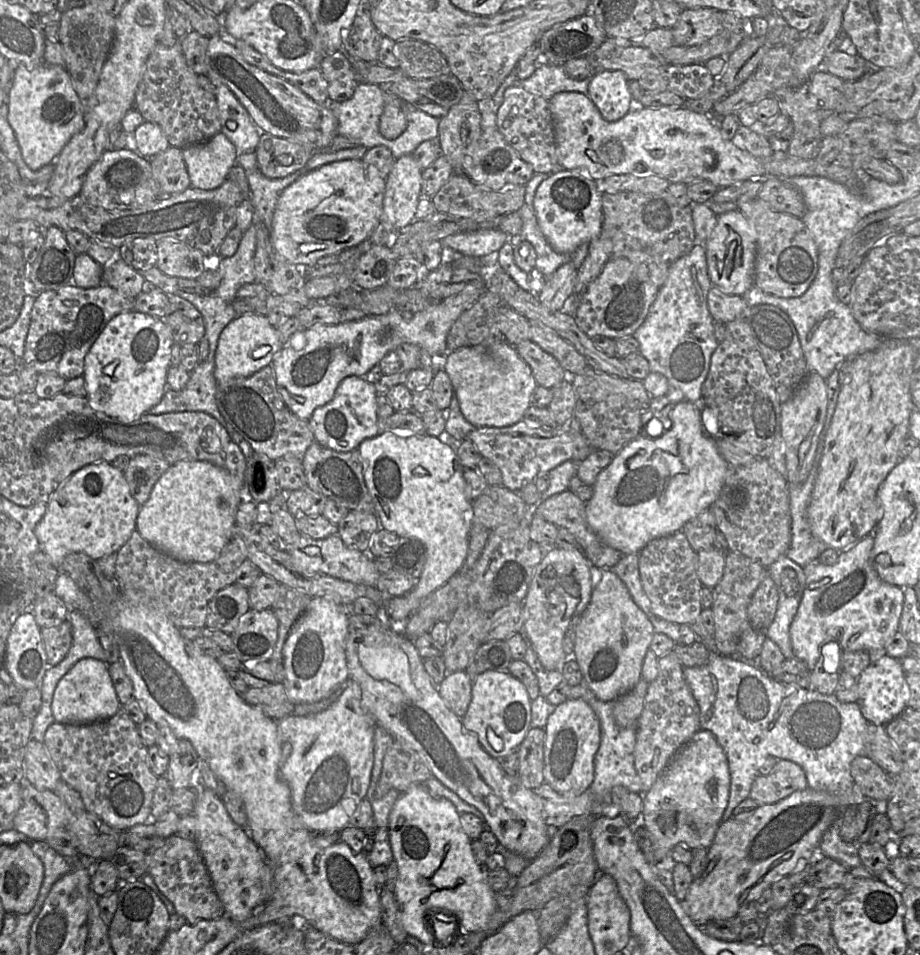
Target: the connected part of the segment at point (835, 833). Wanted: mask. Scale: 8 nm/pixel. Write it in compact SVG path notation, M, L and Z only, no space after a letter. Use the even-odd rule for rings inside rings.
M839 817L826 830L819 847L821 857L835 859L848 869L863 866L858 854L858 844L845 842L840 836Z

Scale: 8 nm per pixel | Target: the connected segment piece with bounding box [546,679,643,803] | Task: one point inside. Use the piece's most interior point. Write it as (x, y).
(614, 760)

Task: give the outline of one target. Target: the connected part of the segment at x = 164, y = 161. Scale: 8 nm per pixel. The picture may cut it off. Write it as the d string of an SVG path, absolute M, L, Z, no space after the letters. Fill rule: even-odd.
M169 146L149 160L162 196L179 194L191 187L182 149Z

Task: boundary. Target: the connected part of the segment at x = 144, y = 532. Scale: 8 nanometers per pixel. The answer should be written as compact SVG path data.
M179 461L170 465L162 474L152 488L151 494L143 505L141 505L136 522L136 530L141 534L148 543L161 552L181 562L200 562L207 563L215 560L223 547L232 539L232 532L235 525L235 517L239 504L245 499L244 478L237 477L229 473L226 469L216 466L207 461Z

